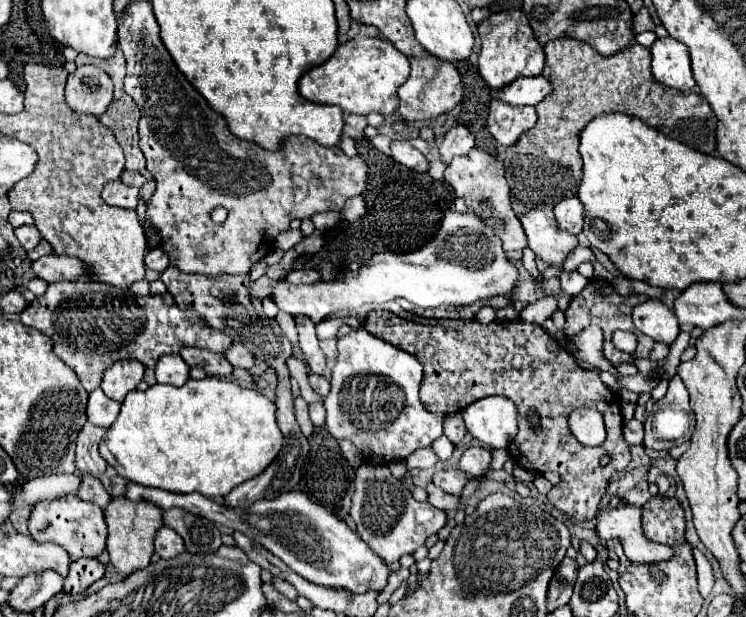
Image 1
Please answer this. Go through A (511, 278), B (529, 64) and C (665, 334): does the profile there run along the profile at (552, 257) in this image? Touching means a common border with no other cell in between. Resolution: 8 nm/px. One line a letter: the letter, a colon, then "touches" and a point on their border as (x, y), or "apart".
A: apart
B: apart
C: apart

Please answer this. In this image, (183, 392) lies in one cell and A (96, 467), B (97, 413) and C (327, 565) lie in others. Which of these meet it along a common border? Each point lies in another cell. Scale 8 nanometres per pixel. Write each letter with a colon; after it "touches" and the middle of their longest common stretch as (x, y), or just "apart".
A: touches (98, 448)
B: touches (116, 417)
C: touches (175, 492)

